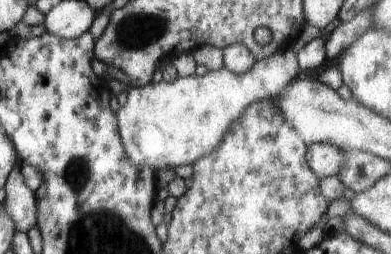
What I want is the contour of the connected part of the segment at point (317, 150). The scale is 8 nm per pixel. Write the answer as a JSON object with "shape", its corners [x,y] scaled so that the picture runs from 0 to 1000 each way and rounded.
{"shape":[[[801,563],[788,575],[783,634],[813,705],[864,697],[864,681],[875,673],[875,650],[885,642],[885,594],[864,587],[849,563]]]}

